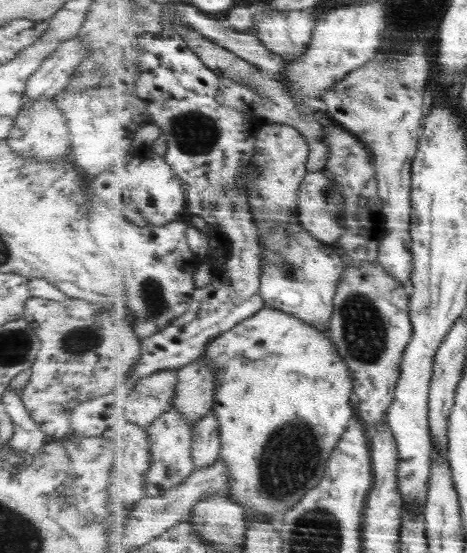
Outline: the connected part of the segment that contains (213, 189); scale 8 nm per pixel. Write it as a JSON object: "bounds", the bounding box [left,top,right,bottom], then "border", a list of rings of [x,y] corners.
{"bounds":[70,32,266,442],"border":[[[161,32],[145,33],[141,37],[140,43],[143,47],[143,53],[141,53],[143,55],[143,79],[139,81],[139,95],[148,103],[149,101],[159,103],[159,107],[149,107],[149,111],[153,115],[151,119],[167,136],[169,149],[165,155],[166,160],[175,168],[179,177],[184,179],[187,185],[187,193],[189,194],[187,211],[204,218],[208,225],[216,225],[221,233],[225,233],[227,238],[232,240],[232,258],[226,265],[226,273],[218,273],[215,277],[215,283],[211,283],[203,289],[197,289],[190,310],[185,315],[176,319],[157,335],[142,340],[142,359],[136,366],[134,375],[130,377],[125,390],[122,389],[122,385],[118,385],[117,390],[112,390],[107,395],[99,395],[95,399],[90,399],[89,403],[81,403],[81,405],[74,407],[75,411],[70,415],[70,431],[74,436],[101,436],[115,442],[118,439],[107,437],[109,429],[117,429],[117,427],[125,429],[125,427],[129,427],[130,421],[127,419],[125,410],[123,410],[123,413],[116,413],[116,407],[111,407],[111,403],[116,403],[117,400],[125,401],[137,387],[138,381],[144,377],[167,369],[176,369],[176,367],[182,369],[198,361],[205,355],[206,347],[211,341],[218,338],[222,333],[233,329],[236,325],[240,325],[242,321],[253,317],[266,306],[265,298],[262,296],[264,265],[262,259],[263,247],[260,243],[261,231],[255,221],[250,199],[247,197],[248,191],[243,184],[240,184],[240,181],[248,175],[248,167],[251,163],[254,163],[258,144],[257,132],[260,124],[256,122],[251,112],[223,103],[223,99],[220,99],[222,97],[222,86],[219,75],[213,72],[193,49],[189,49],[189,45],[185,43],[185,39],[181,35],[178,33],[163,35]]]}

